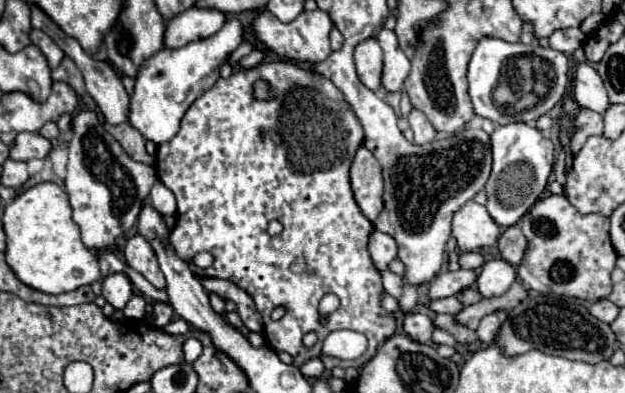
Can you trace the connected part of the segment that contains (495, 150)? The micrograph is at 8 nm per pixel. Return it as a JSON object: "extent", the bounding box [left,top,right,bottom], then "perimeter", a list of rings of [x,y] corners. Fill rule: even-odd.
{"extent":[486,123,554,227],"perimeter":[[[506,123],[494,129],[492,137],[492,175],[486,183],[488,213],[500,227],[512,227],[536,203],[546,189],[554,165],[554,145],[540,129],[528,123]]]}

